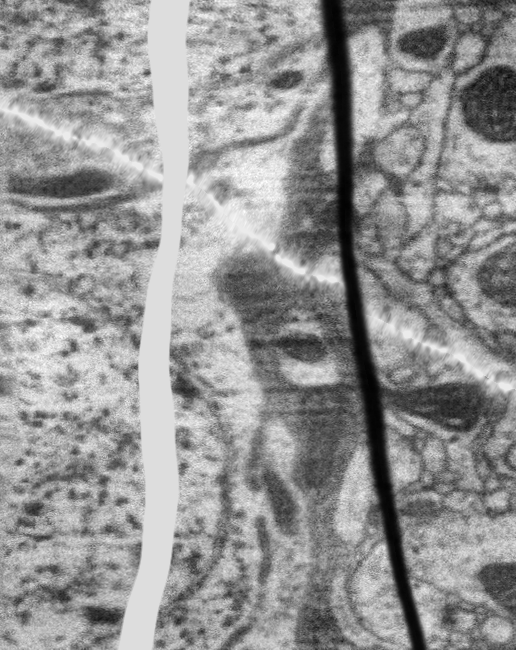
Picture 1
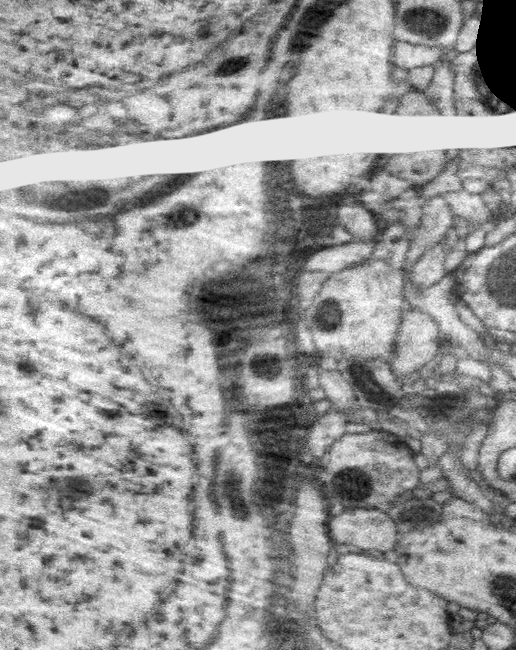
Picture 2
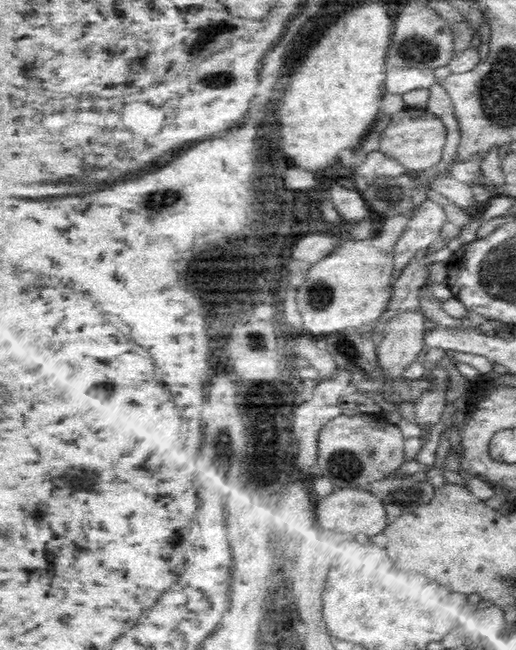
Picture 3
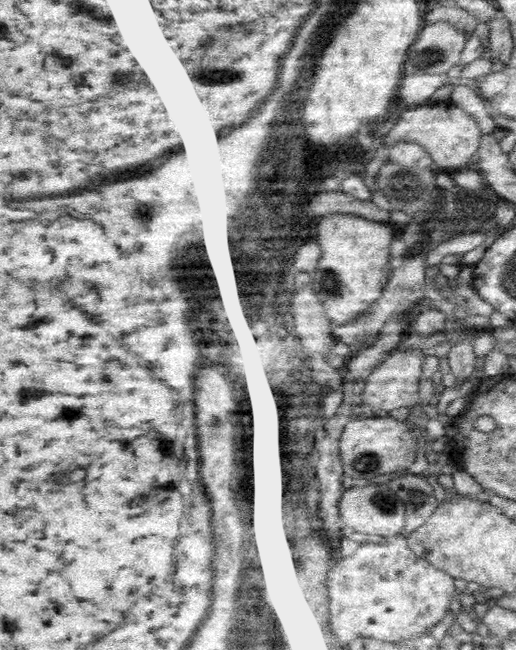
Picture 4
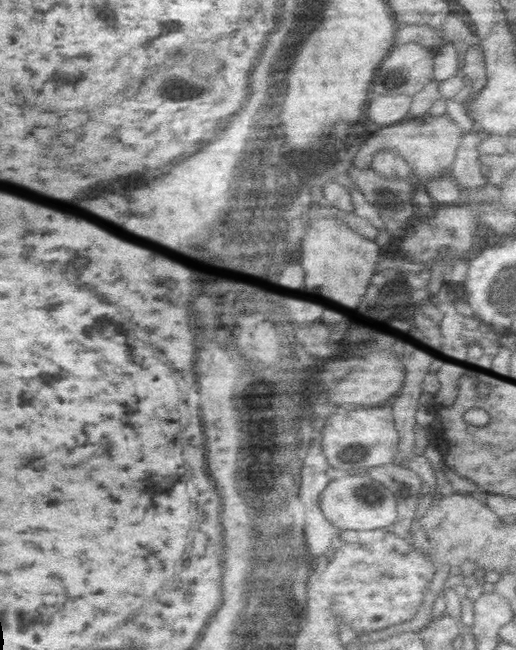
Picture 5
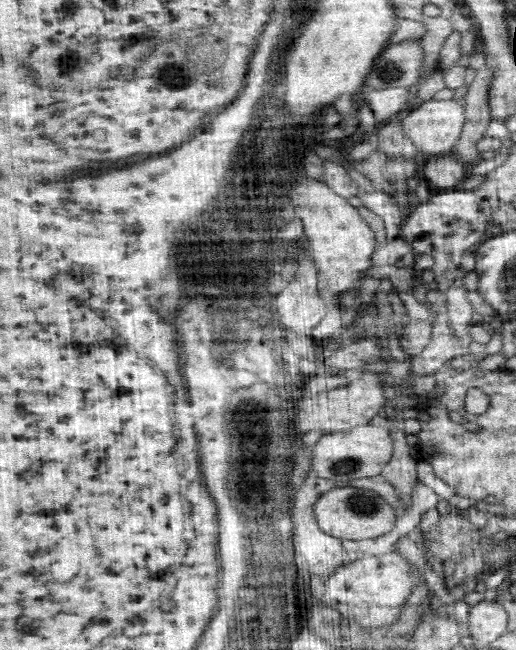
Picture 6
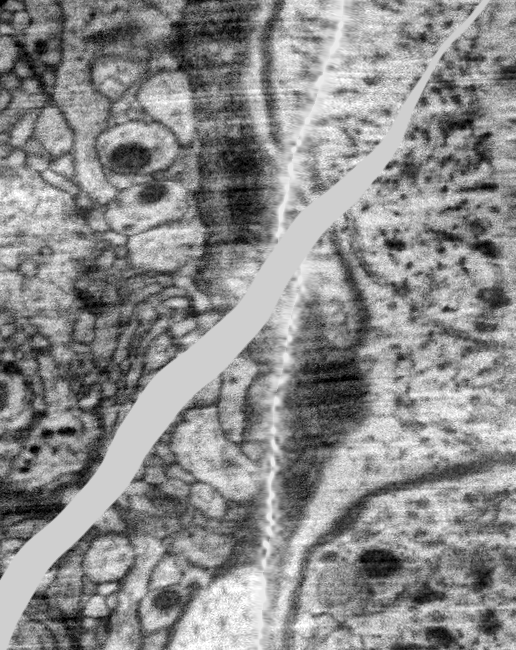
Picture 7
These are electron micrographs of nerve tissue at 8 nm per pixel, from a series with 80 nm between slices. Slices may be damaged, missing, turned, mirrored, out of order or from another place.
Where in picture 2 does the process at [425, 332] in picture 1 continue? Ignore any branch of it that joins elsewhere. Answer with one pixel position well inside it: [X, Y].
[420, 338]

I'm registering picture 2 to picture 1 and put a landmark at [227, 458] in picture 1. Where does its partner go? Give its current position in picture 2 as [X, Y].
[194, 477]

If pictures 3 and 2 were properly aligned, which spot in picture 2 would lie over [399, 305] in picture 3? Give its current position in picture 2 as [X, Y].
[405, 314]

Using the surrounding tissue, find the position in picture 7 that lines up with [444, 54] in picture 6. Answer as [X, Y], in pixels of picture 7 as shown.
[108, 629]

